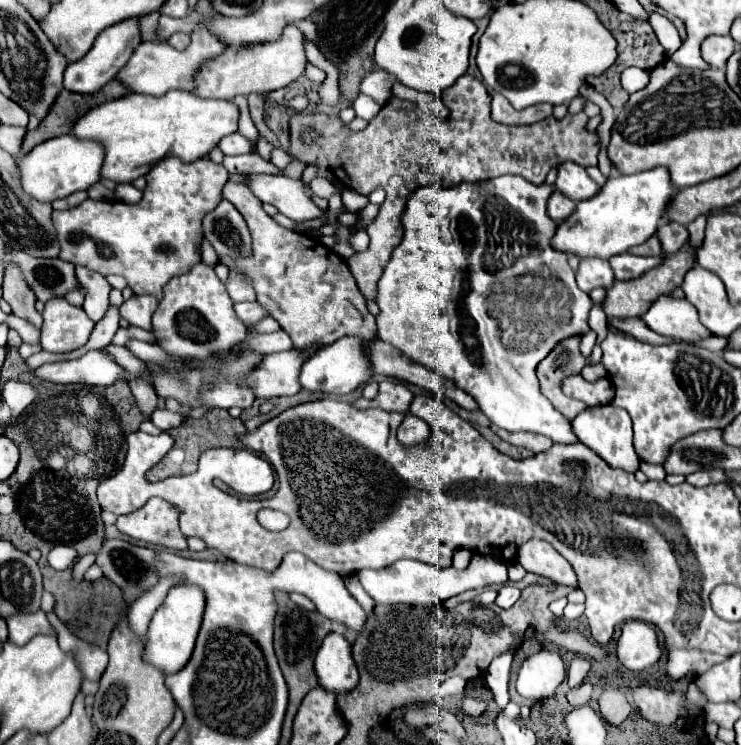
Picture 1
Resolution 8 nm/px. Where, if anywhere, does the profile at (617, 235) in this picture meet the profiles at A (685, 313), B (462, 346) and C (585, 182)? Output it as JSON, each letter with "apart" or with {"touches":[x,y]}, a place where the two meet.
{"A":"apart","B":{"touches":[551,244]},"C":{"touches":[589,197]}}

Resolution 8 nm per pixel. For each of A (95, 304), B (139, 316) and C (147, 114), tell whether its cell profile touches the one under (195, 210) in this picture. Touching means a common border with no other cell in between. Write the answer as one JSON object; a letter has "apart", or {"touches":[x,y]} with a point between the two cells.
{"A":{"touches":[91,269]},"B":{"touches":[147,293]},"C":{"touches":[179,159]}}

